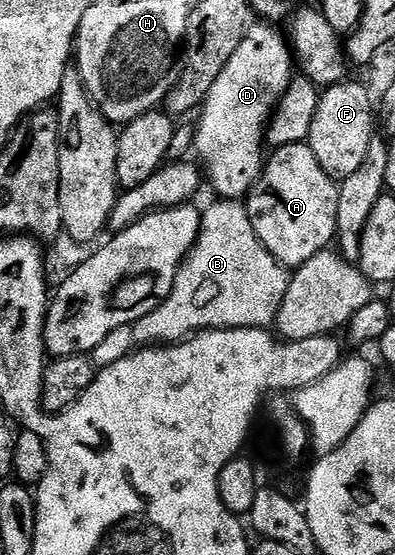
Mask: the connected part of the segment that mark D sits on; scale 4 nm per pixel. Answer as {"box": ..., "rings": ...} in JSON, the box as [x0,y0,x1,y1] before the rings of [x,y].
{"box":[194,25,293,200],"rings":[[[255,25],[247,32],[247,36],[237,45],[237,53],[229,57],[229,65],[221,69],[221,77],[213,81],[213,89],[209,89],[207,100],[198,112],[199,127],[194,128],[194,154],[199,154],[198,162],[205,168],[205,179],[211,182],[219,199],[242,200],[251,194],[251,188],[263,173],[265,162],[265,136],[269,120],[275,114],[275,108],[285,97],[293,78],[293,52],[288,40],[278,31],[275,25]]]}

